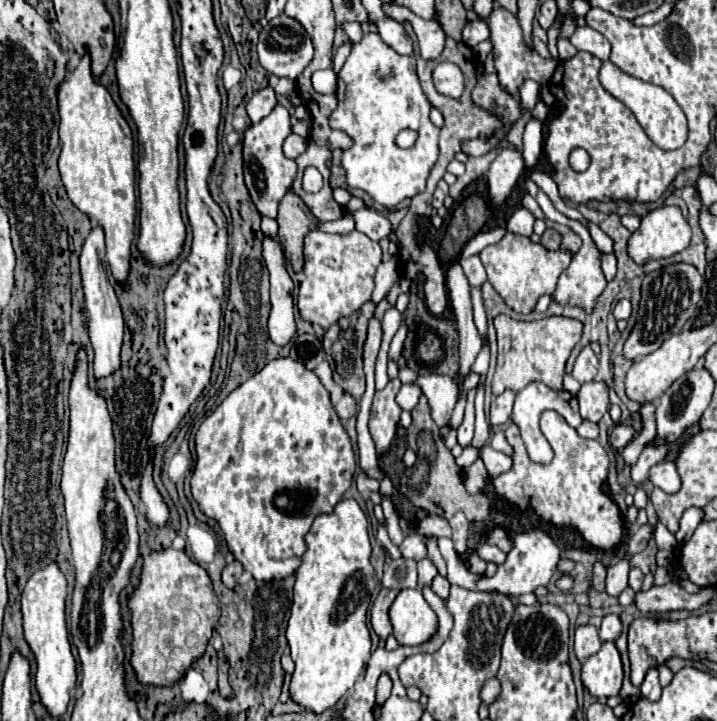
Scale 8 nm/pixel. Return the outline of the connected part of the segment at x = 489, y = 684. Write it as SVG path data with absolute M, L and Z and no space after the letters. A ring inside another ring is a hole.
M494 677L494 679L488 679L482 687L482 693L480 693L480 699L484 705L490 705L496 701L496 697L500 695L500 681Z

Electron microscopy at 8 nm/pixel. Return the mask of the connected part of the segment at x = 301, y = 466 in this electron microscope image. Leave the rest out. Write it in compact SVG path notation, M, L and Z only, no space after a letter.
M284 357L284 359L270 361L262 371L258 371L246 383L242 383L238 389L234 389L218 405L218 409L210 417L204 419L204 423L200 425L200 429L196 433L196 467L192 473L190 487L192 487L192 495L194 495L200 511L206 517L218 521L218 525L224 533L224 539L228 543L228 551L234 555L236 561L242 563L244 571L248 571L256 581L282 581L282 579L294 575L296 569L300 567L300 559L306 551L304 535L310 531L314 517L320 513L332 511L332 507L342 499L342 495L350 487L354 473L356 473L356 455L352 449L352 441L350 441L340 417L336 415L336 411L330 403L328 391L324 389L320 379L314 375L314 371L308 371L302 363L292 361L290 357Z

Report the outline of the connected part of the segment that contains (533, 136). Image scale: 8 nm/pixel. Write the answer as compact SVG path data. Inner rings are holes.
M530 117L524 129L524 161L528 167L536 165L542 151L542 123L538 117Z

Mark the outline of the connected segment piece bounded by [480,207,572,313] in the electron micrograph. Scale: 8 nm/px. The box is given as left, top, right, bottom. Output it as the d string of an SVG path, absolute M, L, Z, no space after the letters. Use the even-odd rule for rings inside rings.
M524 207L516 209L512 213L512 217L508 219L508 227L506 227L512 233L506 233L498 243L488 245L480 253L480 259L484 261L484 267L488 273L488 281L492 283L496 293L504 299L504 303L510 309L514 309L516 313L530 313L530 311L534 311L538 297L552 295L560 274L572 261L572 253L568 249L548 251L540 243L532 243L530 241L532 225L534 225L534 215Z

